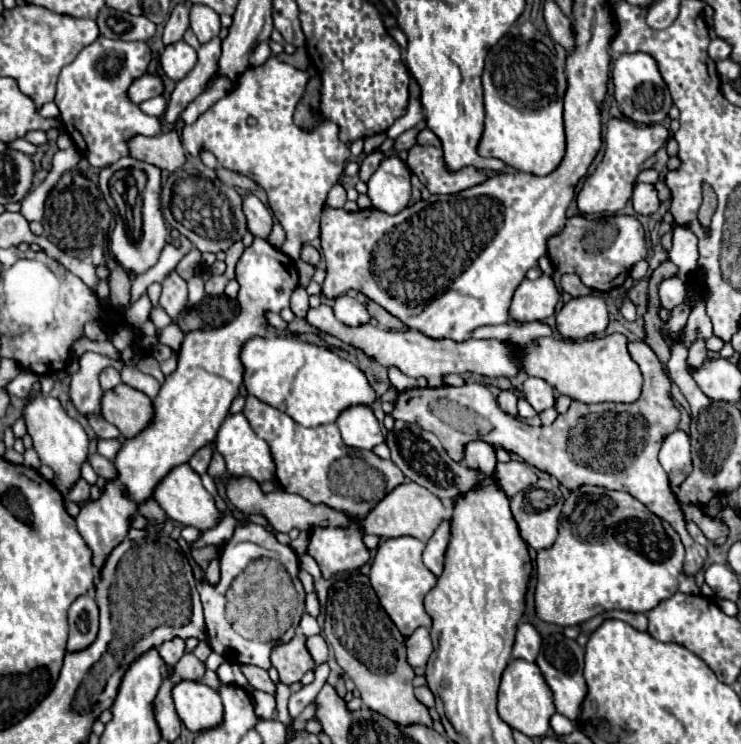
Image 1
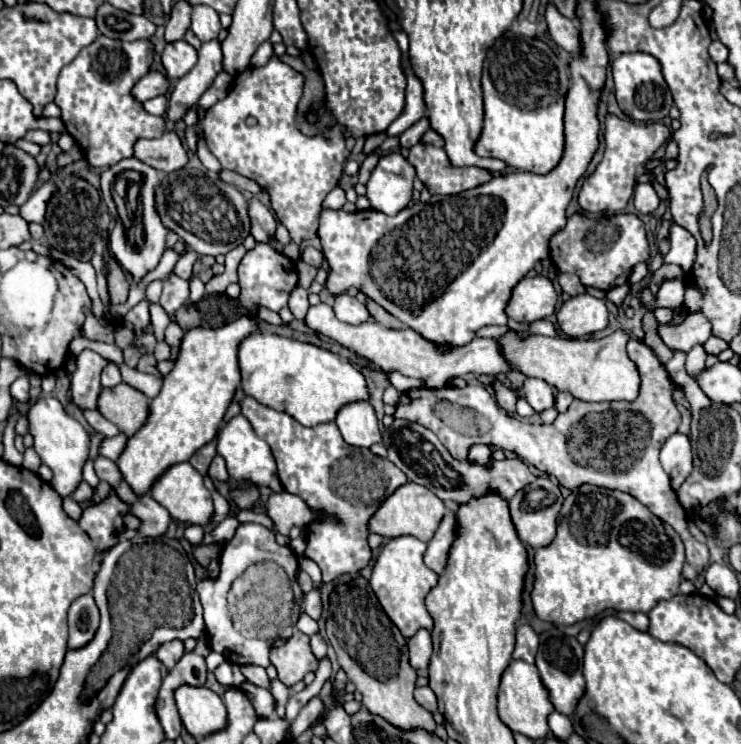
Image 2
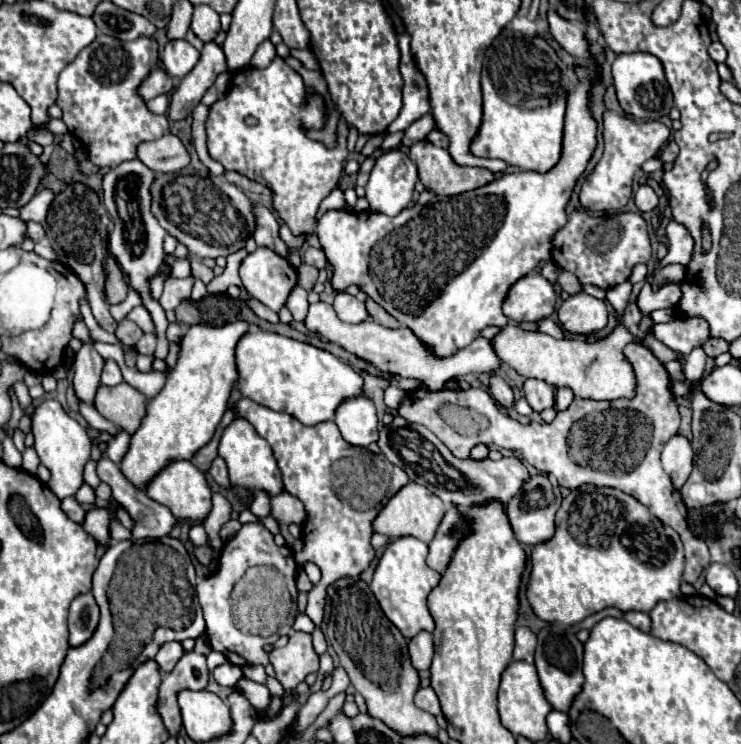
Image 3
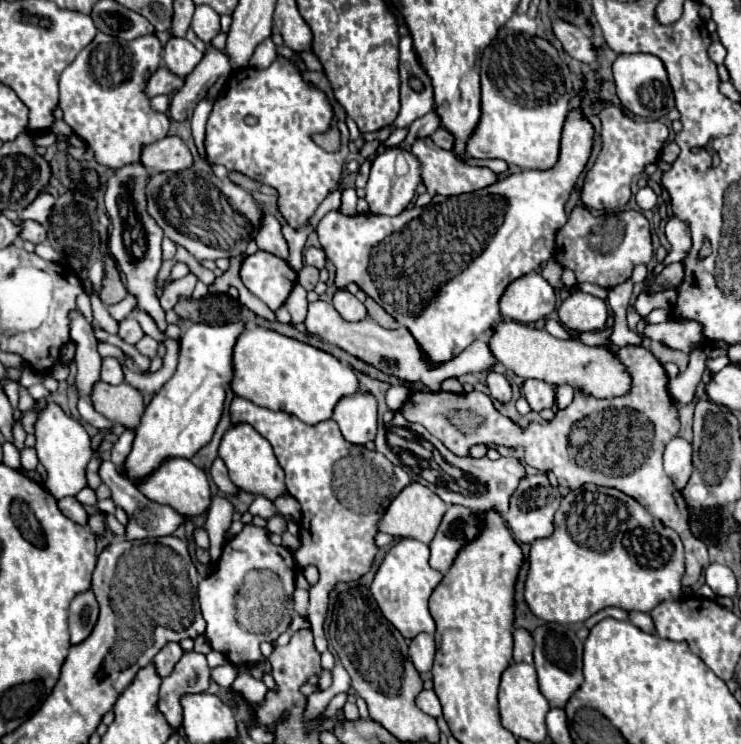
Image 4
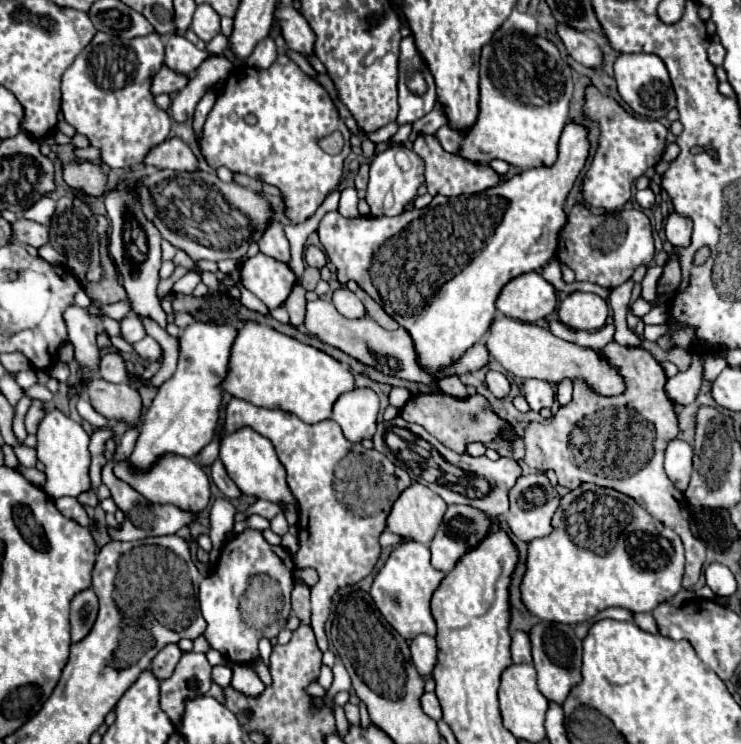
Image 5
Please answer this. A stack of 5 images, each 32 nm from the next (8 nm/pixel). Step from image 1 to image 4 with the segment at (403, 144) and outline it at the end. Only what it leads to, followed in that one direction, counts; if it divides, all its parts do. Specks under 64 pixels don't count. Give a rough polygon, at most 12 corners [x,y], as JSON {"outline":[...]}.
{"outline":[[436,112],[410,124],[404,144],[412,146],[418,138],[438,130]]}

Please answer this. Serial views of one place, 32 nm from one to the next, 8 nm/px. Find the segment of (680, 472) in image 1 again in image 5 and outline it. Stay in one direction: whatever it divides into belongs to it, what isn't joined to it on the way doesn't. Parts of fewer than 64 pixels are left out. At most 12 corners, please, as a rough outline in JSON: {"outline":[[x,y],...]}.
{"outline":[[674,438],[664,468],[684,492],[692,474],[692,446]]}

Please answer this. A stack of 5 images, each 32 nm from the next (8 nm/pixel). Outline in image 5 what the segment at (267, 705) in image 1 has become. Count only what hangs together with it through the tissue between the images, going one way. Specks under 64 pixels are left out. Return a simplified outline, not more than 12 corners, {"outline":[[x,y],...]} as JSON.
{"outline":[[232,664],[232,688],[258,698],[262,680],[250,664]]}

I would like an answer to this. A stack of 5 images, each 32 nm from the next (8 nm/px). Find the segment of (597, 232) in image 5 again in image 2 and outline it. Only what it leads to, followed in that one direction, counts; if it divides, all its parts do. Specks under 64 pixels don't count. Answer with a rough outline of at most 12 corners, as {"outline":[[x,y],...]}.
{"outline":[[572,214],[550,260],[584,286],[622,286],[650,256],[636,214]]}

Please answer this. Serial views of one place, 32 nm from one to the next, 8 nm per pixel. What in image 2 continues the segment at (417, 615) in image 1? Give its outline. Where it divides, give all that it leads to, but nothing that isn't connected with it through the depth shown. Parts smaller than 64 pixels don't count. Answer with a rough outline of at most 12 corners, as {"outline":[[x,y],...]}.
{"outline":[[414,536],[382,544],[370,586],[404,638],[432,630],[438,576]]}

